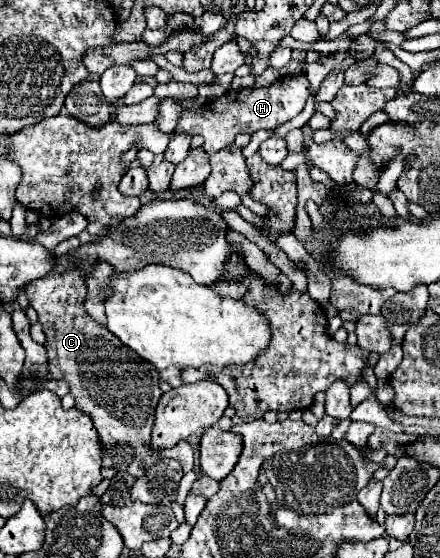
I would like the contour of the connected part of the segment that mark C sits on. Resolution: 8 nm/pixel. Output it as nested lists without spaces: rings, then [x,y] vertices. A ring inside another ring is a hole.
[[[52,271],[52,275],[32,281],[26,295],[44,327],[50,379],[64,379],[76,399],[74,407],[92,419],[102,445],[102,467],[126,471],[134,477],[144,475],[160,459],[150,447],[154,411],[162,395],[160,373],[120,343],[106,325],[92,321],[84,309],[86,285],[80,271],[62,271],[60,275]]]

